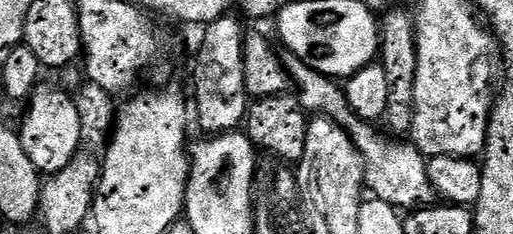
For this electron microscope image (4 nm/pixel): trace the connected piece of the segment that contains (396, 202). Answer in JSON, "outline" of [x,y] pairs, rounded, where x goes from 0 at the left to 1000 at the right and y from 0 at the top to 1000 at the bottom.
{"outline":[[[567,231],[556,235],[552,261],[563,346],[573,363],[573,402],[585,427],[595,479],[647,513],[686,594],[686,615],[702,662],[702,692],[710,714],[710,799],[731,850],[758,868],[774,897],[809,897],[821,880],[842,880],[852,868],[854,842],[834,739],[834,684],[825,650],[811,637],[809,615],[801,607],[786,615],[780,603],[786,594],[780,590],[754,598],[745,568],[731,564],[725,551],[731,543],[719,517],[688,487],[669,372],[649,329],[628,321]]]}

